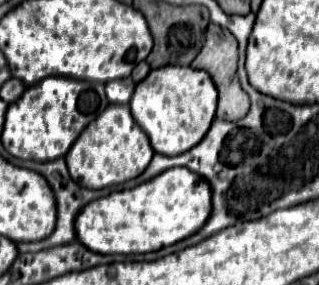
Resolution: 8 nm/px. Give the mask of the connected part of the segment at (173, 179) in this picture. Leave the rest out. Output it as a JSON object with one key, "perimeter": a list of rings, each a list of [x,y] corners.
{"perimeter":[[[169,168],[131,190],[85,204],[75,218],[75,238],[97,254],[155,252],[195,234],[209,218],[209,208],[209,184],[187,168]]]}

